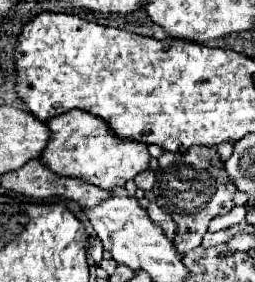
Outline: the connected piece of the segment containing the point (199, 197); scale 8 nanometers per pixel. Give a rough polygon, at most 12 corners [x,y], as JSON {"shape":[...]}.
{"shape":[[216,147],[162,153],[158,207],[188,253],[238,191]]}

